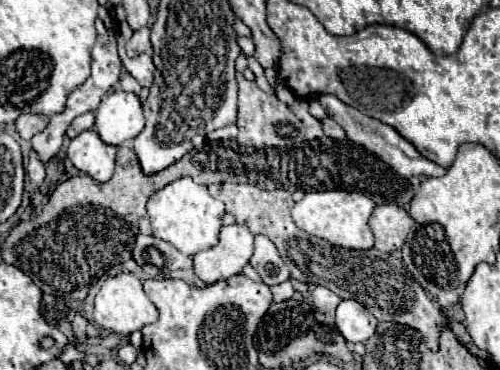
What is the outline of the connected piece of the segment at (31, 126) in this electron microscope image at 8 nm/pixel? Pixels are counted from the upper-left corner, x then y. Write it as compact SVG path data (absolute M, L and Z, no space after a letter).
M34 113L20 115L16 119L16 131L22 139L30 141L38 131L42 131L42 127L46 127L46 123L48 123L48 117L44 115L34 115Z

